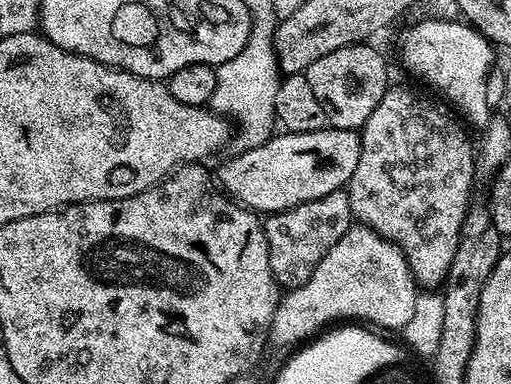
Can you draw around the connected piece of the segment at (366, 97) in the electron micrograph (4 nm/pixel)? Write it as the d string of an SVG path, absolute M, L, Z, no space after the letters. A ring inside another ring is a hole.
M371 44L346 46L325 52L306 70L309 88L313 88L321 108L325 108L327 126L336 130L359 130L373 116L373 108L381 104L389 89L387 66Z

